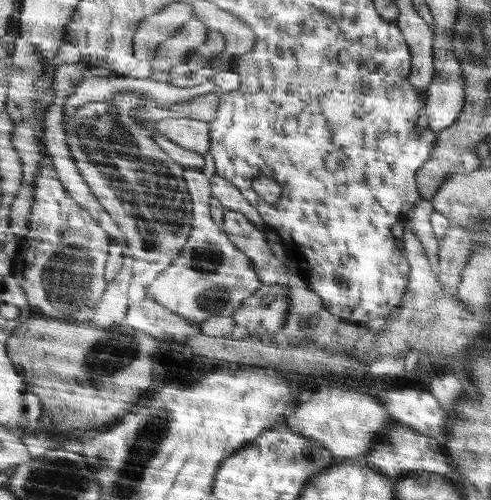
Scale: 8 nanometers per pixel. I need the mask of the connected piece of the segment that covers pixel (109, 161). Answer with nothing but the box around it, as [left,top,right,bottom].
[66,92,221,259]

